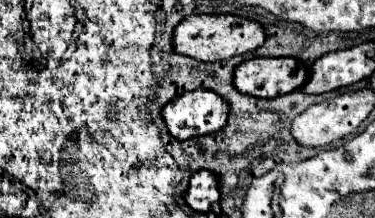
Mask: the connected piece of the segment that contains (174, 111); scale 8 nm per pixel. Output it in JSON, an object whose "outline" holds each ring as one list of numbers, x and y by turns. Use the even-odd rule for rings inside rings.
{"outline":[[196,90,172,98,160,114,170,136,184,142,220,130,228,120,228,112,228,104,218,94]]}

